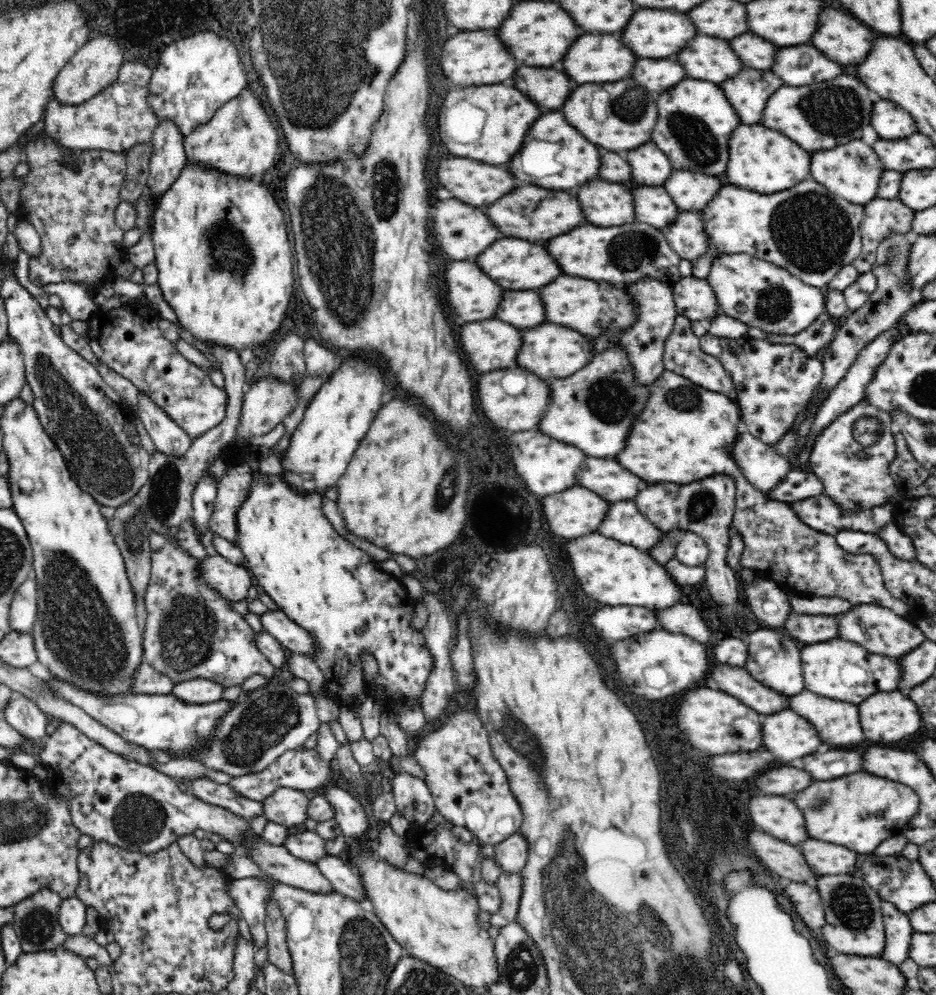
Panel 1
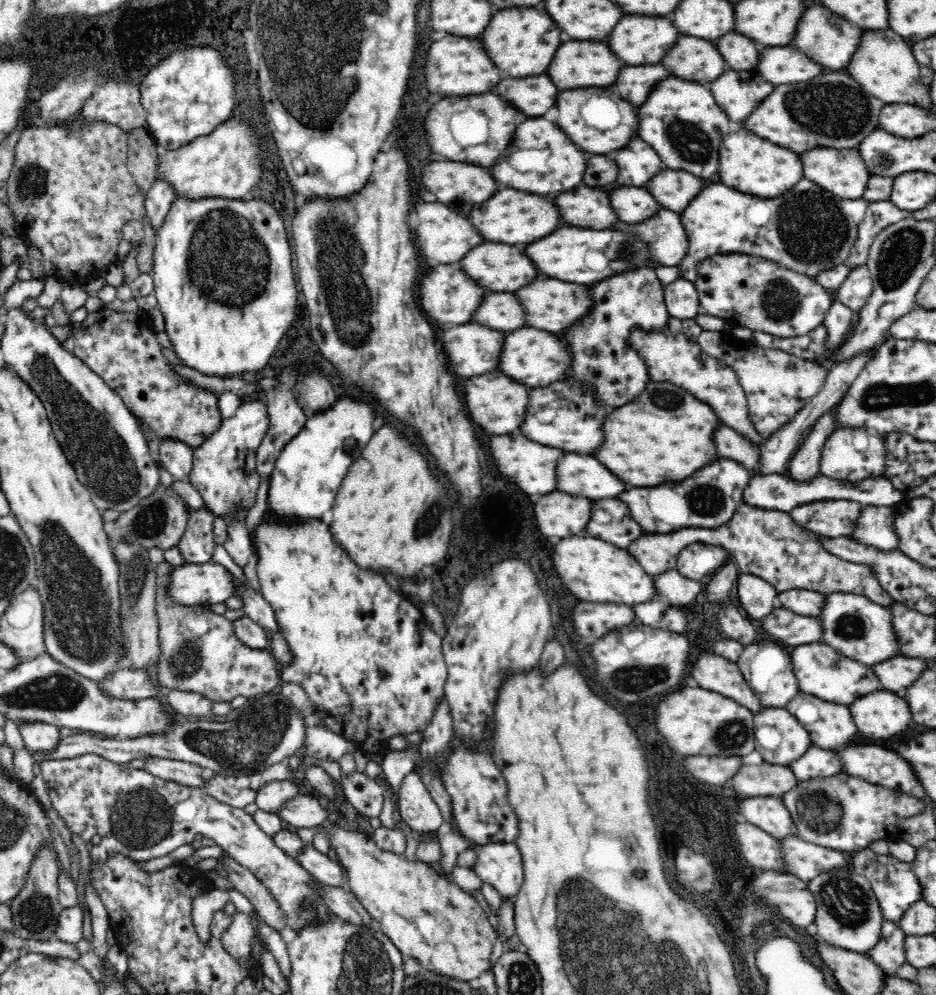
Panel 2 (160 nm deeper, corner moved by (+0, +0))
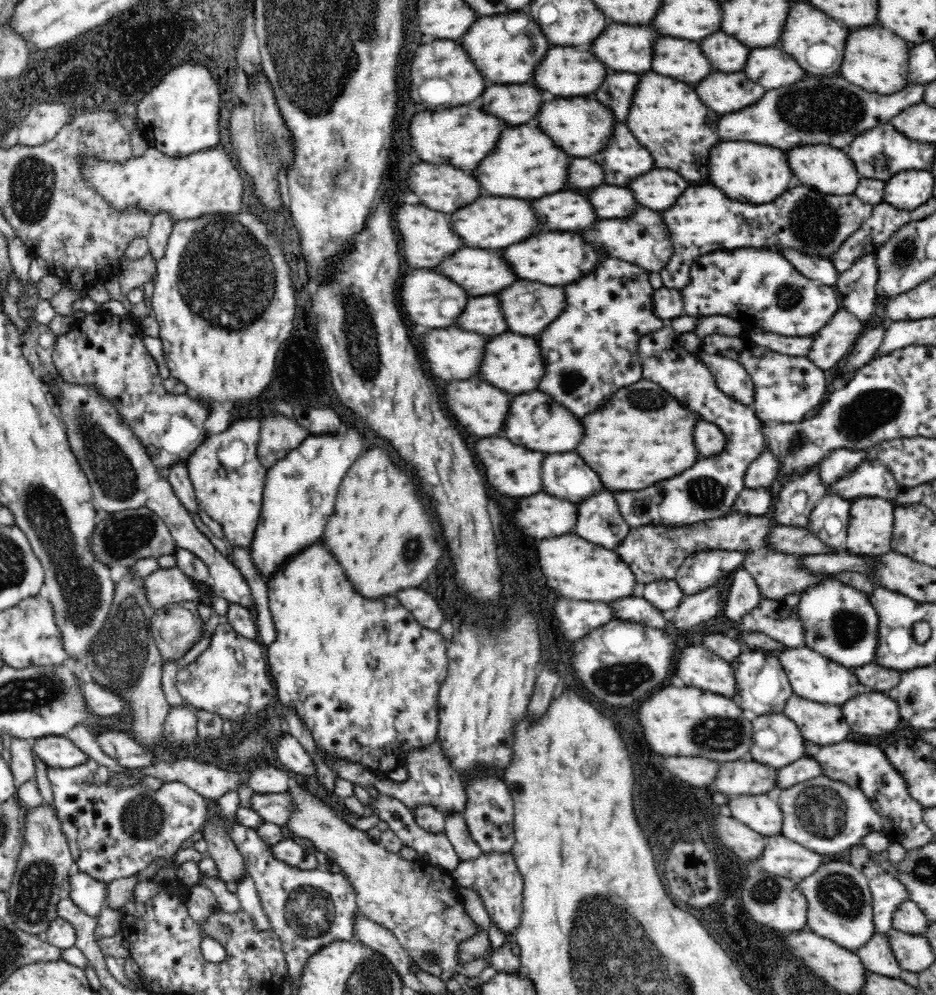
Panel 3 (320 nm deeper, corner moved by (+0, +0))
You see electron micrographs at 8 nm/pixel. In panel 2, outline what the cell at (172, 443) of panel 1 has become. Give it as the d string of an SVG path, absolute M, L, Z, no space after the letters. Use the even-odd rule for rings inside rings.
M166 439L159 444L161 464L171 475L174 481L189 478L193 467L193 450L188 445Z

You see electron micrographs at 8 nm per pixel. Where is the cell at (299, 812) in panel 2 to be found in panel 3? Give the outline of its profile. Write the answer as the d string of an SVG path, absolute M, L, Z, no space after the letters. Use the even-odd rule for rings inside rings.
M253 792L249 798L248 807L256 811L262 817L262 820L277 824L284 829L284 824L290 818L292 797L288 797L286 792L270 795Z

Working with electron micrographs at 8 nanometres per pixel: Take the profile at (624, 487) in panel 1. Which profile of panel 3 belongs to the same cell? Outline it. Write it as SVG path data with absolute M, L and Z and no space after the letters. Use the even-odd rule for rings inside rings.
M574 452L546 454L542 468L540 486L544 486L544 492L554 494L556 498L580 502L602 490L598 476Z

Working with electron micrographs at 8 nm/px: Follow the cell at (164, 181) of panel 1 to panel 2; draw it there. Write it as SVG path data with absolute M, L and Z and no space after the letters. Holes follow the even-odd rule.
M156 180L147 190L145 209L147 210L147 221L154 231L158 232L176 200L176 193L168 181Z

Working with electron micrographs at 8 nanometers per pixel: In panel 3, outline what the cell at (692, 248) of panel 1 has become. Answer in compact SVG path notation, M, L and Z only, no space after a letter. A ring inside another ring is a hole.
M636 208L624 218L598 219L588 230L582 232L584 240L594 244L606 256L629 262L647 271L659 272L672 256L672 241L666 235L666 228L659 211L649 208Z

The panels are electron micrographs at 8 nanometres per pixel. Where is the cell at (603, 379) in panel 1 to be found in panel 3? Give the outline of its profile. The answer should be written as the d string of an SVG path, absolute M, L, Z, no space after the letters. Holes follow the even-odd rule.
M536 390L530 392L530 394L516 396L512 400L510 410L508 410L508 418L506 418L504 428L502 428L502 434L512 444L526 446L528 450L556 454L556 452L574 450L574 446L578 446L578 442L584 436L584 428L582 428L580 420L574 418L564 406L558 406L556 401L550 400L550 396L545 395L540 390Z

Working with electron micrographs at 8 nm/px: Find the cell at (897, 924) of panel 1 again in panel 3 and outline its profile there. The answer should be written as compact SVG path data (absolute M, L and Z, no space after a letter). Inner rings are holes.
M874 933L864 946L860 946L857 955L866 971L888 978L898 978L901 968L894 957L886 934Z

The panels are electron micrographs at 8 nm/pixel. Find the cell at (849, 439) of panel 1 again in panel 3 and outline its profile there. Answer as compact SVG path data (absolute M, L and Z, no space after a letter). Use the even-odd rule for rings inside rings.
M844 448L830 452L824 460L820 461L820 481L828 488L838 479L851 473L856 466L860 466L866 460L866 451L850 451Z

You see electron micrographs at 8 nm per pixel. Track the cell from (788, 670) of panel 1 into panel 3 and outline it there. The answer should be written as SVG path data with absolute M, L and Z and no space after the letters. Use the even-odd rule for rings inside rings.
M744 649L734 660L732 674L736 681L736 692L740 697L740 709L751 717L760 717L772 714L782 714L788 699L793 695L788 677L780 665L774 652Z

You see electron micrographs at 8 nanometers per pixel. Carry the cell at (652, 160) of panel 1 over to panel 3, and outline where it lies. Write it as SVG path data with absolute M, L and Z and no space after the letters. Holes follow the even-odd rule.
M624 124L614 126L610 144L594 160L604 168L604 182L614 186L626 186L632 178L654 168L650 152L638 144Z

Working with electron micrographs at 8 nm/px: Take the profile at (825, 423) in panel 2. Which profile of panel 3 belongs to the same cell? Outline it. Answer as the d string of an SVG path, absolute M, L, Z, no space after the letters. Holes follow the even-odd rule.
M819 467L792 477L776 496L778 500L772 512L776 525L808 529L809 516L826 493L827 488L820 481Z

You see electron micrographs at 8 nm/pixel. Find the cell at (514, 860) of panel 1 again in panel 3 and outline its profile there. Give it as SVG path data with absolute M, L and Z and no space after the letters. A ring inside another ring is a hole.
M482 854L476 860L459 862L450 872L461 887L474 890L492 922L506 936L515 936L522 914L523 878L511 854Z

